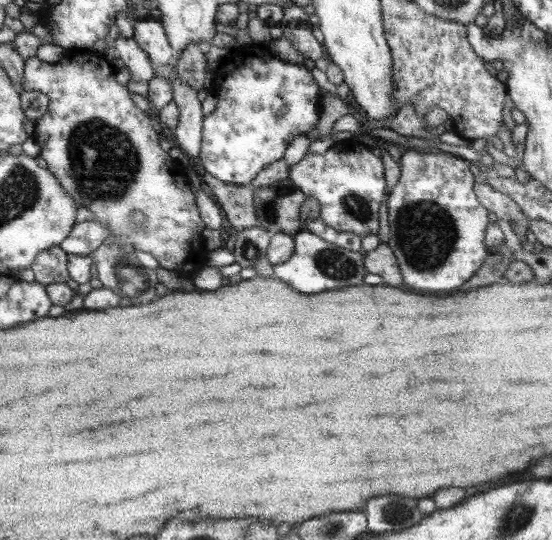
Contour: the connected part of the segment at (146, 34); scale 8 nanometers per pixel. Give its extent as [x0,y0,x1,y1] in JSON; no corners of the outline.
[133,17,178,67]

